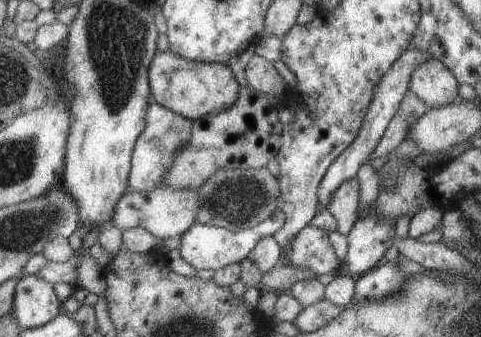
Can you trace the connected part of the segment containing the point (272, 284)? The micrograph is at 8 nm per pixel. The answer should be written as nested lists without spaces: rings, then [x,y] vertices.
[[[278,262],[268,272],[261,273],[260,290],[275,294],[288,292],[296,281],[311,277],[314,277],[314,274],[310,274],[310,270]]]

